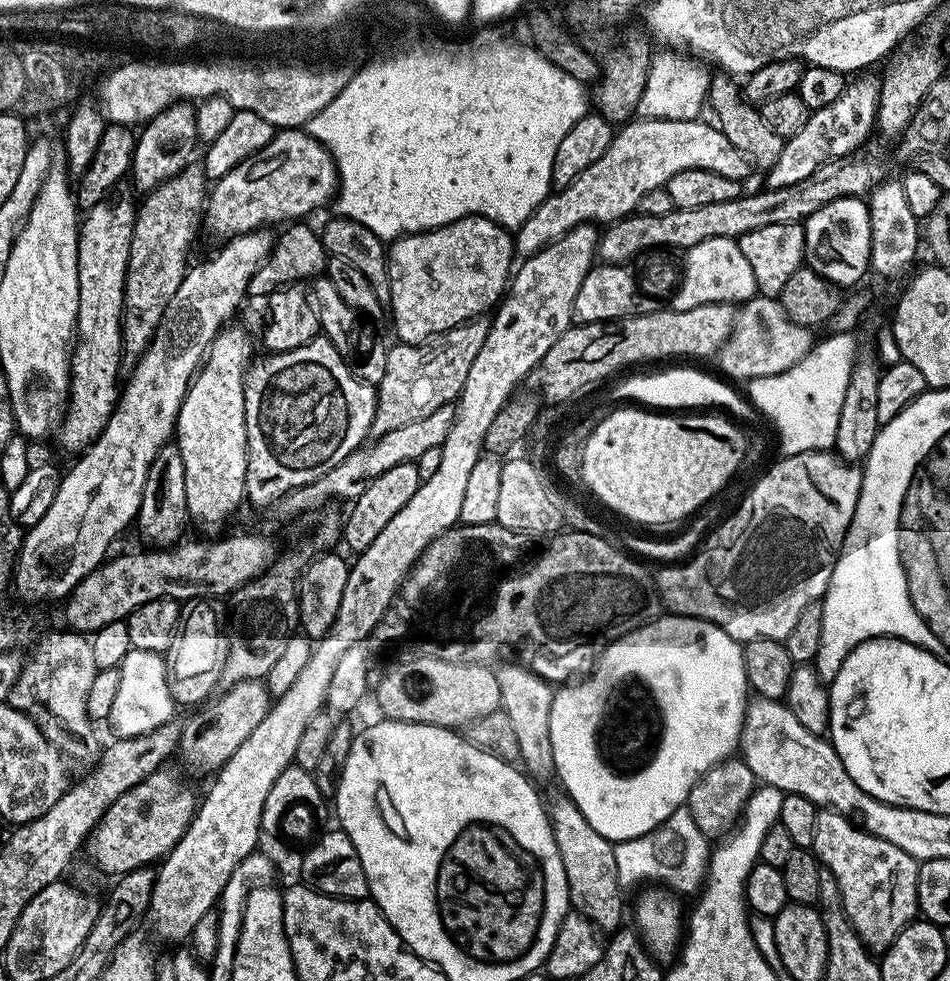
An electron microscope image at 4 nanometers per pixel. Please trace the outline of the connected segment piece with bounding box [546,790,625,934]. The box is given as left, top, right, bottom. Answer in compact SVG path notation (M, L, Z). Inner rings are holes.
M557 790L552 797L547 797L546 811L548 821L552 823L558 854L562 858L562 870L566 870L569 905L597 929L605 933L608 931L608 934L615 933L621 927L620 919L624 916L625 893L618 882L613 841L602 838L602 834L586 822L582 810L578 810L578 806L563 791Z

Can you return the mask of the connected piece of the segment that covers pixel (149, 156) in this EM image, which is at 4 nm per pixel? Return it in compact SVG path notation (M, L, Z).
M188 102L172 104L139 129L136 149L132 155L130 180L141 188L141 193L147 194L162 182L179 174L182 169L189 167L193 163L192 155L195 154L196 148L198 152L195 107Z

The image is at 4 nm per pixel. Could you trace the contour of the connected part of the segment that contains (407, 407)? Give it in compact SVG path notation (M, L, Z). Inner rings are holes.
M477 318L440 332L420 344L393 343L394 346L388 348L386 374L382 374L376 388L376 409L372 419L371 435L377 437L390 430L398 430L398 426L418 422L418 418L426 418L426 414L434 414L434 410L438 410L442 405L452 404L459 397L462 386L466 382L466 374L470 374L470 365L474 363L474 358L478 358L478 350L482 350L482 342L486 342L488 326L487 319Z

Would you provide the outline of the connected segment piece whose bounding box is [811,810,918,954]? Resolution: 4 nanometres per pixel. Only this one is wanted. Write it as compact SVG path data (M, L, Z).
M820 810L816 813L811 851L834 874L846 914L869 952L882 954L902 929L917 919L918 861L906 854L906 850L898 850L898 846L890 846L890 842L862 831L842 814Z

